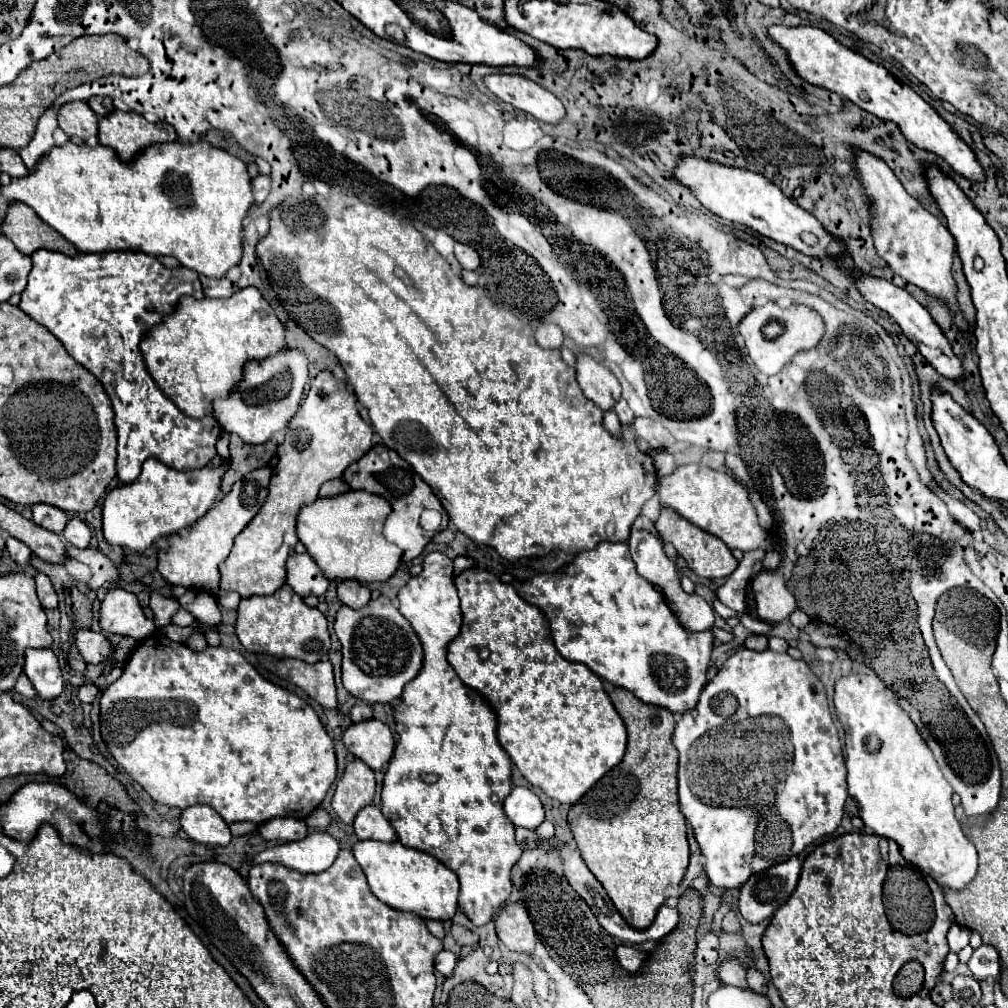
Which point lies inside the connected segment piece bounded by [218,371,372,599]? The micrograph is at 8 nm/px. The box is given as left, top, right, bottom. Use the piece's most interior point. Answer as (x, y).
(326, 435)

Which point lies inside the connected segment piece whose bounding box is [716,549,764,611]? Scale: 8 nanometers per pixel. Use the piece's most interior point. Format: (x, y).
(733, 593)

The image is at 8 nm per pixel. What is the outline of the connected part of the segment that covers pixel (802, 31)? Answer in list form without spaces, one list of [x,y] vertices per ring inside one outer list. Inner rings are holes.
[[[772,25],[768,27],[768,35],[774,43],[778,43],[792,63],[792,69],[810,85],[824,87],[828,91],[846,97],[860,109],[886,119],[894,121],[904,137],[918,147],[930,149],[944,157],[952,169],[972,181],[984,179],[984,169],[976,161],[972,149],[952,131],[952,127],[908,85],[898,83],[882,65],[868,61],[866,57],[854,53],[852,49],[838,43],[832,35],[818,27],[786,27],[786,25]]]

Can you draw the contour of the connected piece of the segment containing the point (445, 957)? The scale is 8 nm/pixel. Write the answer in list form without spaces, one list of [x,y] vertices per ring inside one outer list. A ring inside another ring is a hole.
[[[442,951],[442,953],[438,953],[438,957],[436,957],[436,969],[438,969],[444,977],[452,977],[452,975],[454,975],[456,963],[458,963],[458,955],[452,953],[452,951]]]

